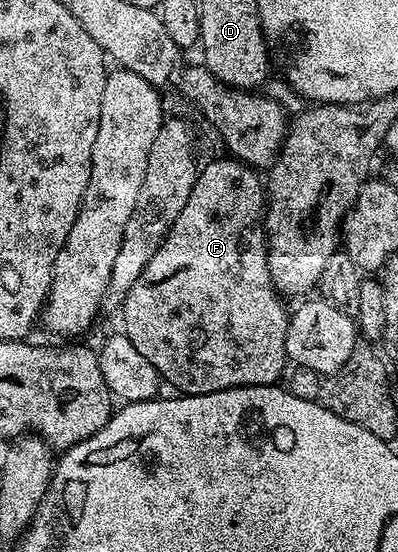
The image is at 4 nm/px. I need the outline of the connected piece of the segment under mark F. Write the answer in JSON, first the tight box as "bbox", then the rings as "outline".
{"bbox":[120,155,290,395],"outline":[[[224,155],[218,161],[209,161],[200,166],[197,174],[197,182],[191,191],[191,199],[187,199],[187,207],[179,211],[179,219],[171,227],[171,231],[163,239],[159,251],[151,255],[151,263],[143,267],[143,275],[135,279],[135,287],[125,296],[125,302],[120,305],[121,321],[125,324],[123,336],[131,339],[135,351],[155,367],[155,371],[161,376],[162,382],[174,385],[176,392],[181,395],[207,395],[215,391],[227,391],[238,389],[244,385],[271,385],[280,382],[281,372],[287,366],[285,348],[287,347],[287,327],[289,326],[290,310],[285,309],[282,294],[273,287],[271,271],[269,270],[269,247],[263,228],[265,216],[265,203],[267,189],[259,178],[258,170],[248,166],[243,161],[238,161],[232,156]]]}

